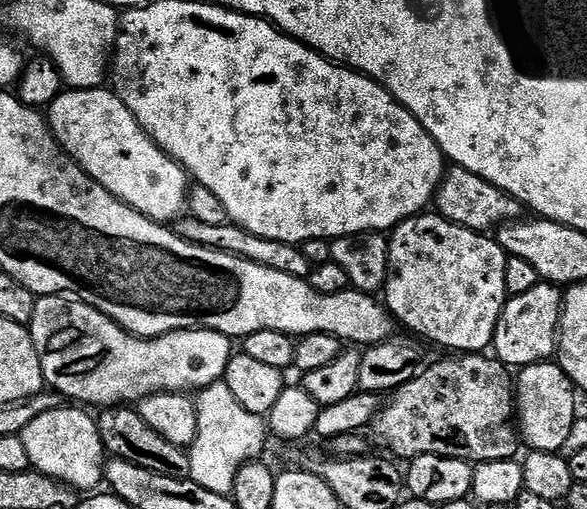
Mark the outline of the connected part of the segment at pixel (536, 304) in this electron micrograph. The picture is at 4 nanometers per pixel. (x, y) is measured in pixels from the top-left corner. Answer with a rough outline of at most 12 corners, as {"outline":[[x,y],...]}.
{"outline":[[543,281],[504,304],[495,358],[509,369],[558,351],[561,288]]}

